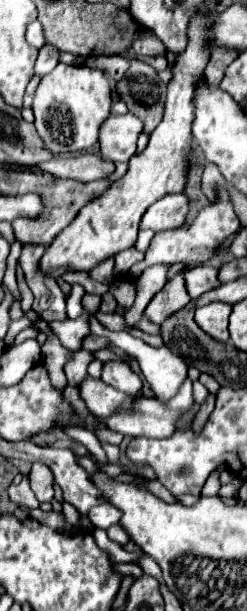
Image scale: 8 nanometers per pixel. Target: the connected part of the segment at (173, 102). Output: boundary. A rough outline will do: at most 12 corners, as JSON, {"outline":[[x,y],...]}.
{"outline":[[206,19],[168,83],[166,111],[126,175],[80,209],[40,271],[92,271],[136,243],[144,211],[186,185]]}

